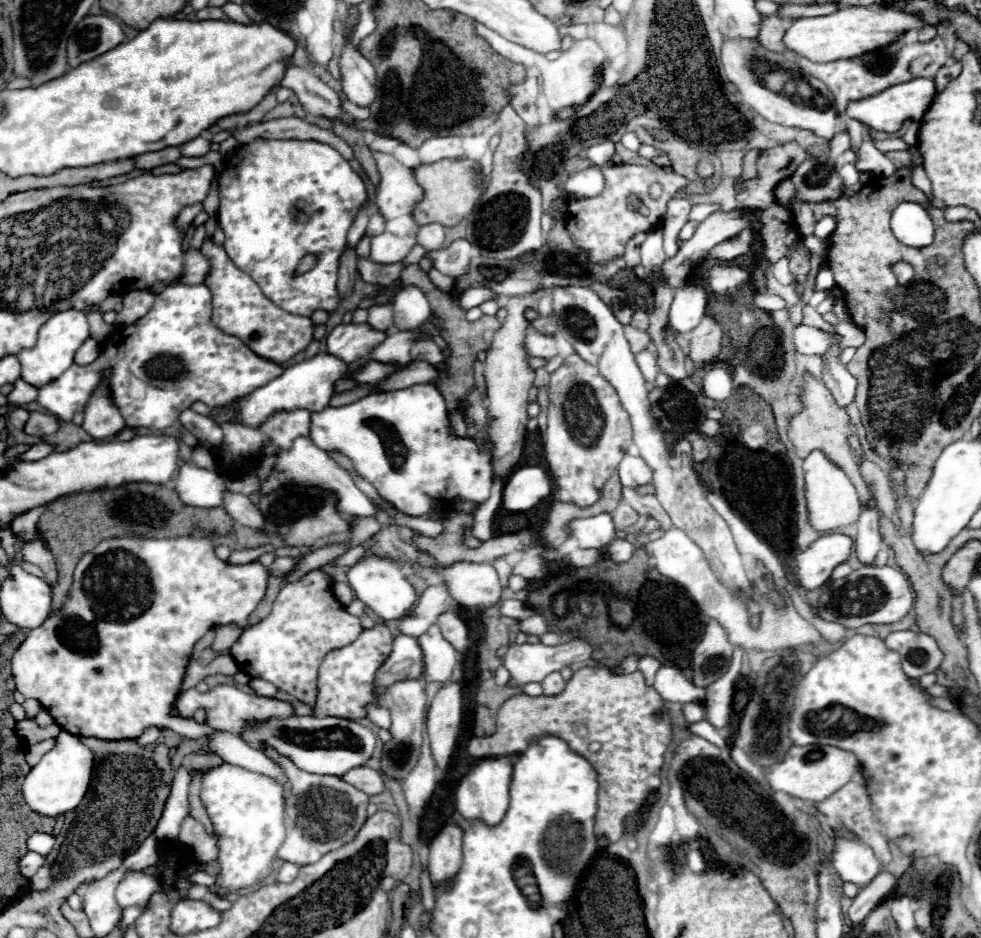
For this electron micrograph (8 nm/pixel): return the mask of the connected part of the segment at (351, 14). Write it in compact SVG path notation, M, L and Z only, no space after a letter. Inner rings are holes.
M348 6L348 20L346 30L348 36L344 38L342 54L340 54L340 84L342 92L348 96L350 102L358 106L370 106L376 98L376 74L368 58L354 46L354 28L358 24L358 6Z

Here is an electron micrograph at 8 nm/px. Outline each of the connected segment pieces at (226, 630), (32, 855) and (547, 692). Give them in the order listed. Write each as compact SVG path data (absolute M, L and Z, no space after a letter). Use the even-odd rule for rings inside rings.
M218 626L216 628L216 638L214 638L214 644L212 644L212 650L216 654L222 654L222 652L228 652L232 648L232 644L238 640L238 636L242 634L242 628L238 626Z
M28 852L22 860L20 860L20 872L26 876L26 878L32 878L36 874L36 870L44 864L44 856L36 854L36 852Z
M552 672L548 674L544 680L542 680L542 688L544 688L544 696L556 696L564 690L566 682L564 678L560 676L560 672Z

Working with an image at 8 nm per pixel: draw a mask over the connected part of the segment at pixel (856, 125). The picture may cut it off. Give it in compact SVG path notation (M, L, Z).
M858 120L848 122L848 134L850 134L850 142L852 142L852 152L856 152L856 154L858 154L858 148L862 144L862 130L864 130L864 126Z

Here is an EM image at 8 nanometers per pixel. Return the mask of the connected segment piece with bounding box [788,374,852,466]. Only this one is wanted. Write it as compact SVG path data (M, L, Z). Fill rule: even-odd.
M808 374L804 376L804 386L802 386L802 412L796 414L790 422L788 422L788 438L792 440L792 444L796 446L796 454L800 458L806 458L812 450L820 450L820 452L828 452L828 458L842 466L842 458L840 452L850 450L850 432L852 432L852 422L850 416L846 412L846 408L838 406L832 398L832 394L822 386L822 384L806 384L808 382Z

